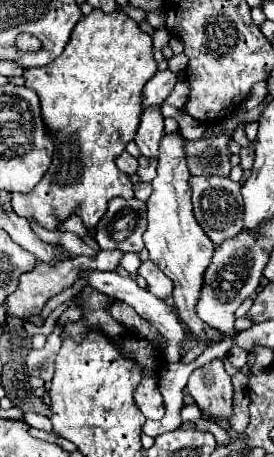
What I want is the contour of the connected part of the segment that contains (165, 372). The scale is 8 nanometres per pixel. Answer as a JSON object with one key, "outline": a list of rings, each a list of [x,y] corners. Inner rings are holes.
{"outline":[[[218,343],[208,347],[200,357],[196,357],[192,363],[170,363],[162,369],[160,373],[160,393],[164,397],[164,407],[166,415],[160,421],[146,421],[144,433],[150,437],[158,437],[160,433],[166,431],[176,431],[182,427],[182,417],[180,409],[184,405],[184,387],[188,383],[188,377],[192,371],[200,369],[200,365],[212,361],[214,357],[222,357],[222,349],[218,349]]]}

